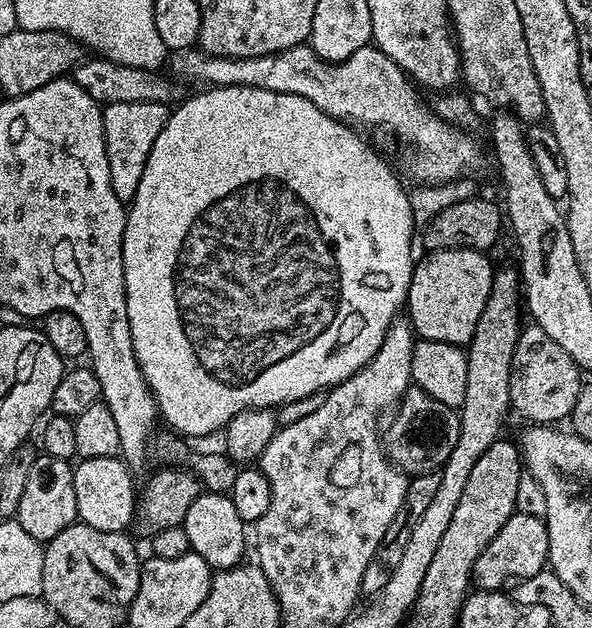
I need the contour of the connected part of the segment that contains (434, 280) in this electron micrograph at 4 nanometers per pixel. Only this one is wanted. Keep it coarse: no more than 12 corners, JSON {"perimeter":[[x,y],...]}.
{"perimeter":[[475,248],[415,261],[406,316],[421,340],[457,346],[490,298]]}

